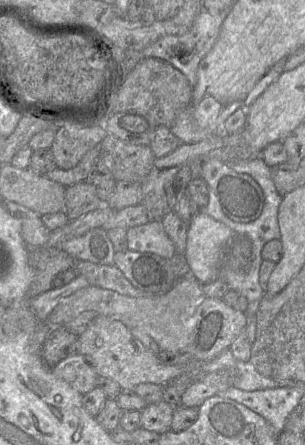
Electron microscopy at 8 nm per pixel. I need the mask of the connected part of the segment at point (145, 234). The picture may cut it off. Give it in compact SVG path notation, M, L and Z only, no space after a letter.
M161 220L127 229L128 249L142 253L153 253L165 260L175 254L175 247L164 231Z

